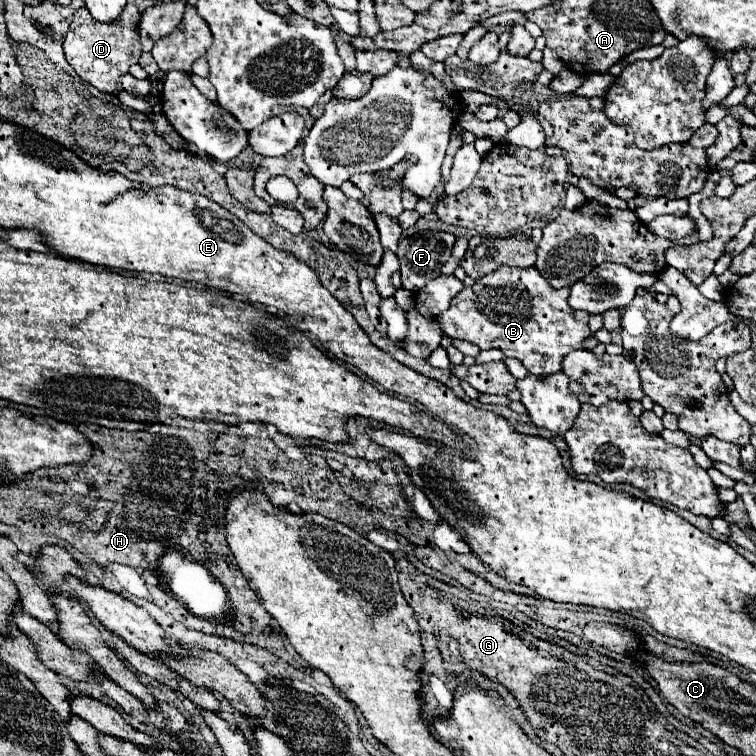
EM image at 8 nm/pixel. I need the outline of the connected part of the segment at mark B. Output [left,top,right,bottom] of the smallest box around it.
[438,266,592,376]

